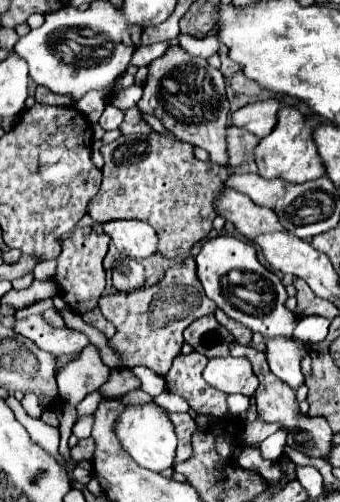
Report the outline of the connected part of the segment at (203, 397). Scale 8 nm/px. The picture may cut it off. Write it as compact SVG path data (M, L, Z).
M193 351L191 355L177 355L171 365L171 375L165 375L167 389L181 395L197 413L219 419L227 415L227 395L211 389L211 385L203 381L201 373L205 365L207 357L199 355L197 351Z

